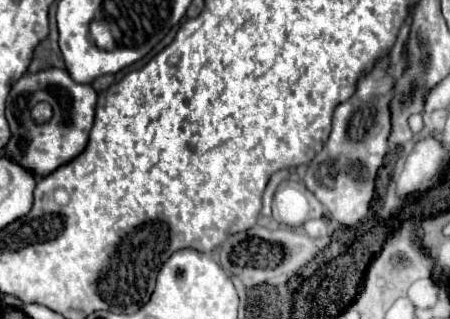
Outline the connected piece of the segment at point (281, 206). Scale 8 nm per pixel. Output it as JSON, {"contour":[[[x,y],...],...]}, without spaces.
{"contour":[[[283,181],[273,197],[273,219],[281,225],[299,227],[309,219],[323,217],[323,205],[305,189],[303,183]]]}

